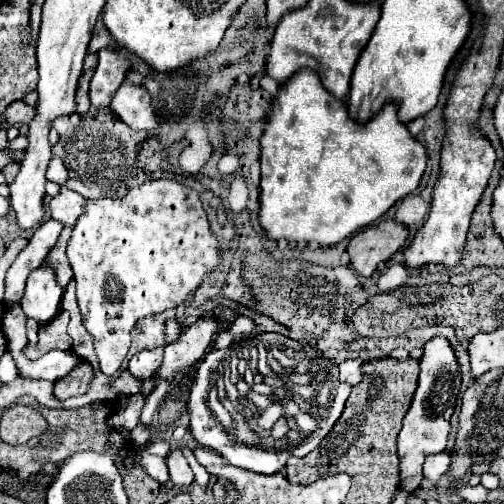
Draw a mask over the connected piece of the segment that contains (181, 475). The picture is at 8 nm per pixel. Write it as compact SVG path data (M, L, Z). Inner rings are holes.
M172 453L166 461L168 461L168 470L170 470L170 480L176 486L190 486L194 482L194 474L192 474L192 468L190 468L186 456Z

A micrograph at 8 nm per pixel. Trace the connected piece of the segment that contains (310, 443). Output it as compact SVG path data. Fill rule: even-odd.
M196 370L196 376L194 376L194 380L188 388L190 388L190 396L188 396L190 434L196 440L196 444L202 446L202 448L218 452L224 460L228 460L230 464L234 464L238 468L254 470L254 472L260 472L260 474L276 474L276 472L284 470L286 460L288 460L290 454L302 458L314 450L318 446L318 442L323 440L326 434L330 432L334 422L338 420L338 416L341 416L352 390L352 386L349 384L339 382L336 384L336 392L334 392L336 395L332 394L331 406L328 409L327 416L320 420L317 432L310 433L306 439L298 438L294 434L294 436L286 436L282 440L276 440L276 438L272 438L272 434L262 432L256 426L256 420L244 420L244 416L238 414L238 412L228 414L224 420L220 416L214 416L210 406L208 406L208 394L210 394L210 388L212 388L212 380L210 378L198 380L198 370ZM266 436L270 436L270 438L266 438Z

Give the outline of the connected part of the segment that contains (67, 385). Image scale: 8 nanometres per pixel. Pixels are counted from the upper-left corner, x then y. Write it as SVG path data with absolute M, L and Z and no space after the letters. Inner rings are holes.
M80 362L66 378L54 382L54 396L58 400L66 400L72 396L82 396L88 392L90 382L94 378L94 370L88 362Z

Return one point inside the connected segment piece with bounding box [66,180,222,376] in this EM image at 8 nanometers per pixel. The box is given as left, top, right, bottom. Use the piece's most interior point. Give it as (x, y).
(141, 254)

